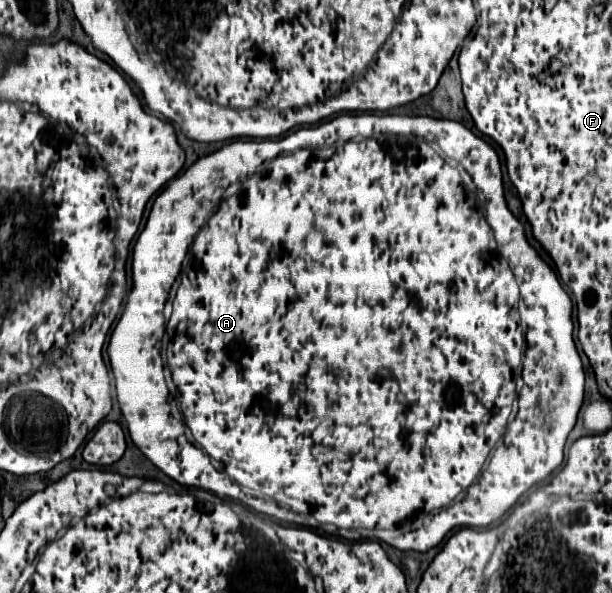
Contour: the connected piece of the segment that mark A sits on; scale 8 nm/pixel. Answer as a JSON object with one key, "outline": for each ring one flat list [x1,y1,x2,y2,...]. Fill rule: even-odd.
{"outline":[[364,112,364,113,360,113,360,114,352,114,352,113,351,113,351,114,350,114,350,113,342,113,342,114,339,114,339,115,337,115,337,116,336,116,336,117,335,117,335,118,334,118,334,119,333,119,333,120,330,120,330,121,327,121,327,122,324,122,324,123,323,123,323,124,320,124,320,125,315,125,315,126,308,126,308,127,307,127,307,128,305,128,305,127,302,127,302,128,299,128,299,129,297,129,297,130,296,130,296,131,294,131,294,132,292,132,292,133,291,133,291,134,290,134,290,135,287,135,287,137,283,137,283,139,261,139,261,140,260,140,260,141,259,141,259,140,255,140,255,139,252,139,252,140,251,140,251,141,250,141,250,140,249,140,249,139,237,139,237,140,235,140,235,141,233,141,233,142,230,142,230,143,229,143,229,145,225,145,225,147,221,147,221,149,219,149,219,151,215,151,215,153,209,153,209,155,205,155,205,157,199,157,199,159,197,159,197,161,195,161,195,163,193,163,193,165,191,165,191,167,189,167,189,169,187,169,187,171,185,171,185,173,183,173,183,175,177,175,177,177,173,177,173,179,171,179,171,181,169,181,169,185,167,185,167,187,165,187,165,189,163,189,163,191,161,191,161,193,159,193,159,195,157,195,157,197,155,197,155,201,153,201,153,205,151,205,151,211,149,211,149,217,147,217,147,223,145,223,145,227,143,227,143,231,141,231,141,233,139,233,139,237,137,237,137,241,135,241,135,247,133,247,133,261,131,261,131,279,133,279,133,287,131,287,131,289,129,289,129,293,127,293,127,297,125,297,125,309,123,309,123,313,121,313,121,317,119,317,119,321,117,321,117,325,115,325,115,329,113,329,113,333,111,333,111,337,109,337,109,345,107,345,107,355,109,355,109,363,111,363,111,369,113,369,113,375,115,375,115,387,117,387,117,401,119,401,119,407,121,407,121,413,123,413,123,419,125,419,125,423,127,423,127,429,129,429,129,435,131,435,131,439,133,439,133,443,135,443,135,445,137,445,137,447,139,447,139,449,141,449,141,453,143,453,143,455,145,455,145,457,147,457,147,459,151,459,151,461,153,461,153,463,155,463,155,465,157,465,157,467,159,467,159,469,161,469,161,471,163,471,163,473,165,473,165,475,169,475,169,477,171,477,171,479,173,479,173,481,177,481,177,483,181,483,181,485,187,485,187,487,201,487,201,489,207,489,207,491,213,491,213,493,217,493,217,495,219,495,219,497,229,497,229,499,235,499,235,501,239,501,239,503,243,503,243,505,247,505,247,507,251,507,251,509,255,509,255,511,257,511,257,513,265,513,265,515,271,515,271,517,273,517,273,519,279,519,279,521,285,521,285,523,295,523,295,525,305,525,305,527,311,527,311,529,315,529,315,527,317,527,317,525,325,525,325,523,333,523,333,525,337,525,337,527,339,527,339,529,345,529,345,531,355,531,355,535,357,535,357,537,359,537,359,539,371,539,371,541,379,541,379,539,381,539,381,541,385,541,385,543,387,543,387,545,393,545,393,547,395,547,395,549,399,549,399,551,421,551,421,553,425,553,425,551,429,551,429,549,433,549,433,547,437,547,437,545,439,545,439,543,441,543,441,541,443,541,443,539,445,539,445,535,447,535,447,533,449,533,449,531,453,531,453,529,459,529,459,527,489,527,489,525,491,525,491,523,495,523,495,521,499,521,499,519,501,519,501,517,503,517,503,515,505,515,505,513,507,513,507,511,509,511,509,509,511,509,511,507,513,507,513,505,515,505,515,503,517,503,517,501,519,501,519,497,521,497,521,495,523,495,523,493,527,493,527,491,529,491,529,489,531,489,531,487,533,487,533,485,537,485,537,483,541,483,541,481,545,481,545,479,547,479,547,477,549,477,549,475,551,475,551,473,553,473,553,471,555,471,555,469,557,469,557,467,559,467,559,465,561,465,561,463,563,463,563,449,565,449,565,441,567,441,567,437,569,437,569,433,571,433,571,429,573,429,573,427,575,427,575,421,577,421,577,415,579,415,579,409,581,409,581,405,583,405,583,393,585,393,585,373,583,373,583,365,581,365,581,357,579,357,579,353,577,353,577,347,575,347,575,343,573,343,573,303,571,303,571,299,569,299,569,295,567,295,567,293,565,293,565,289,563,289,563,287,561,287,561,283,559,283,559,279,557,279,557,275,555,275,555,271,553,271,553,269,551,269,551,267,549,267,549,263,547,263,547,261,545,261,545,259,543,259,543,257,541,257,541,255,539,255,539,251,537,251,537,249,535,249,535,247,533,247,533,245,531,245,531,243,529,243,529,241,527,241,527,237,525,237,525,229,523,229,523,225,521,225,521,223,519,223,519,219,517,219,517,217,515,217,515,215,513,215,513,213,511,213,511,211,509,211,509,209,507,209,507,201,505,201,505,195,503,195,503,177,501,177,501,163,499,163,499,157,497,157,497,151,495,151,495,149,493,149,493,147,491,147,491,145,489,145,489,143,487,143,487,141,483,141,483,139,481,139,481,137,477,137,477,135,475,135,475,133,471,133,471,131,469,131,469,129,467,129,467,127,465,127,465,125,463,125,463,123,459,123,459,121,451,121,451,119,433,119,433,117,400,117,400,116,399,116,399,115,391,115,391,114,386,114,386,115,383,115,383,114,376,114,376,113,369,113,369,112,368,112,368,113,367,113,367,112],[385,133,393,133,393,135,417,135,417,137,425,137,425,139,427,139,427,141,429,141,429,143,431,143,431,141,433,141,433,143,437,143,437,145,439,145,439,147,441,147,441,151,443,151,443,153,445,153,445,155,449,155,449,157,455,157,455,159,457,159,457,163,461,163,461,167,463,167,463,169,465,169,465,171,467,171,467,173,469,173,469,175,471,175,471,179,473,179,473,183,475,183,475,187,477,187,477,191,475,191,475,195,467,195,467,191,465,191,465,189,463,189,463,181,461,181,461,175,459,175,459,171,457,171,457,169,453,169,453,167,449,167,449,165,447,165,447,173,445,173,445,171,443,171,443,175,441,175,441,173,431,173,431,169,427,169,427,171,423,171,423,173,419,173,419,175,417,175,417,165,415,165,415,155,411,155,411,153,409,153,409,149,407,149,407,147,401,147,401,145,399,145,399,143,395,143,395,145,389,145,389,141,383,141,383,143,381,143,381,141,379,141,379,139,375,139,375,137,381,137,381,139,383,139,383,135,385,135],[359,135,361,135,361,137,365,137,365,139,363,139,363,141,353,141,353,137,359,137],[237,181,241,181,241,191,239,191,239,193,237,193,237,195,231,195,231,197,227,197,227,199,223,199,223,193,225,193,225,189,227,189,227,187,229,187,229,185,231,185,231,183,237,183],[187,249,189,249,189,265,187,265,187,267,185,267,185,269,183,269,183,273,181,273,181,271,182,271,182,263,183,263,183,260,184,260,184,259,185,259,185,253,187,253],[180,273,181,273,181,283,179,283,179,289,177,289,177,297,175,297,175,301,173,301,173,313,171,313,171,319,169,319,169,323,167,323,167,335,169,335,169,345,167,345,167,365,169,365,169,371,171,371,171,379,173,379,173,383,175,383,175,385,177,385,177,393,179,393,179,395,177,395,177,397,175,397,175,399,177,399,177,403,175,403,175,401,173,401,173,399,171,399,171,395,169,395,169,389,168,389,168,388,167,388,167,383,166,383,166,381,165,381,165,377,164,377,164,366,165,366,165,365,164,365,164,362,163,362,163,360,162,360,162,355,161,355,161,339,163,339,163,327,165,327,165,317,163,317,163,307,165,307,165,301,167,301,167,297,169,297,169,291,171,291,171,287,173,287,173,283,175,283,175,282,176,282,176,281,177,281,177,278,178,278,178,277,179,277,179,275,180,275],[517,283,519,283,519,284,520,284,520,295,521,295,521,307,519,307,519,309,518,309,518,310,519,310,519,313,520,313,520,316,521,316,521,322,522,322,522,324,523,324,523,326,524,326,524,327,526,327,526,332,525,332,525,341,526,341,526,349,525,349,525,347,523,347,523,329,521,329,521,325,519,325,519,315,517,315,517,301,519,301,519,285,517,285],[523,353,524,353,524,356,523,356,523,389,521,389,521,393,519,393,519,411,517,411,517,415,515,415,515,419,513,419,513,421,511,421,511,423,509,423,509,427,507,427,507,419,509,419,509,415,511,415,511,405,513,405,513,401,515,401,515,373,517,373,517,367,519,367,519,365,521,365,521,355,523,355],[181,411,183,411,183,417,185,417,185,425,189,425,189,429,191,429,191,435,193,435,193,441,195,441,195,443,197,443,197,445,195,445,195,443,191,443,191,441,187,441,187,437,185,437,185,427,183,427,183,419,181,419],[503,433,505,433,505,439,503,439,503,443,501,443,501,445,499,445,499,446,498,446,498,447,497,447,497,448,496,448,496,449,494,449,494,450,493,450,493,457,491,457,491,459,489,459,489,462,488,462,488,460,487,460,487,455,489,455,489,453,491,453,491,449,493,449,493,447,495,447,495,445,497,445,497,441,501,441,501,437,503,437],[461,493,463,493,463,499,461,499,461,501,457,501,457,499,455,499,455,497,457,497,457,495,461,495]]}

